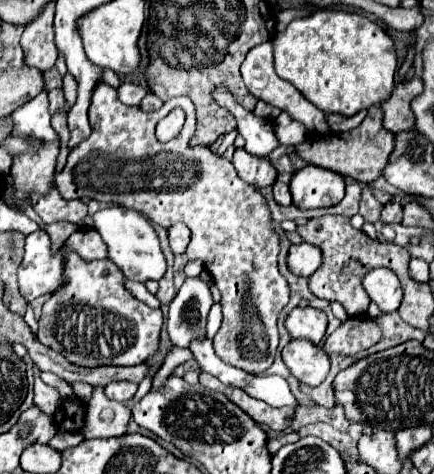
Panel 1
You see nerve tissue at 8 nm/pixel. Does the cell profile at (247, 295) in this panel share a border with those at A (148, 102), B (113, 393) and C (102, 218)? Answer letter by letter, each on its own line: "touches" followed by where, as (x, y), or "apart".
A: touches (150, 112)
B: apart
C: touches (136, 210)

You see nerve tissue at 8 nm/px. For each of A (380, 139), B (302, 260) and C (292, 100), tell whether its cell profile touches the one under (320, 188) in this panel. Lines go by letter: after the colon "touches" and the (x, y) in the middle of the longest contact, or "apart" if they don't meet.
A: touches (326, 168)
B: apart
C: apart

